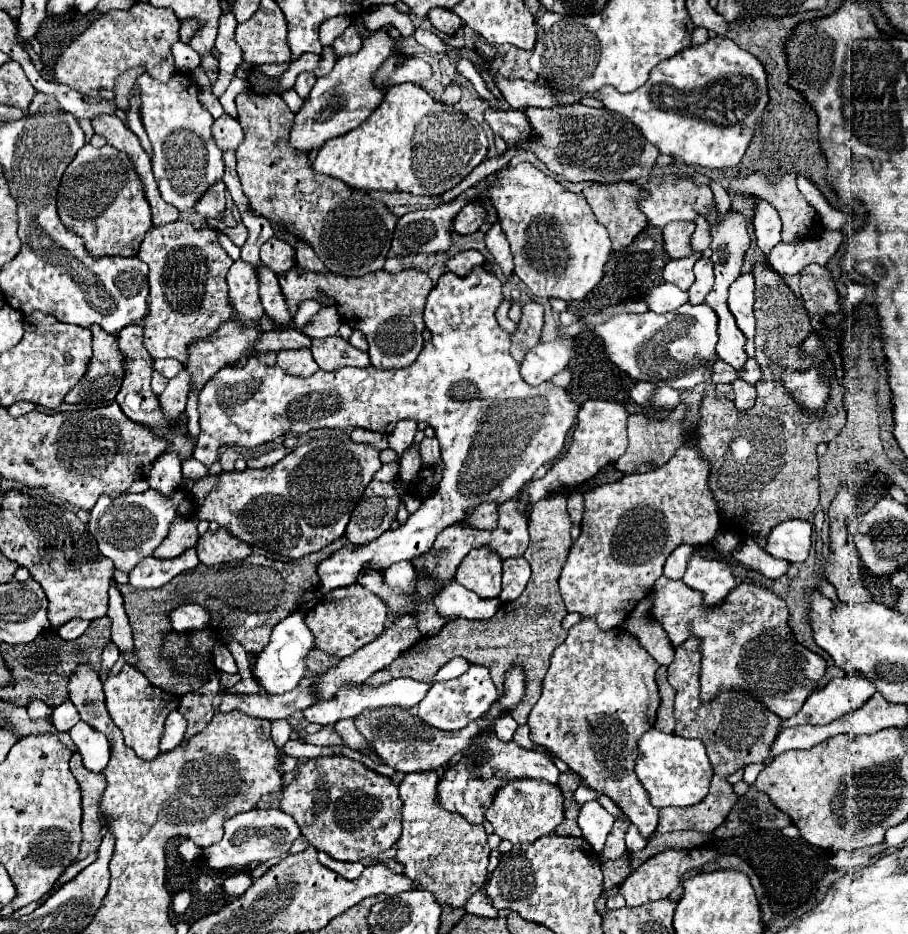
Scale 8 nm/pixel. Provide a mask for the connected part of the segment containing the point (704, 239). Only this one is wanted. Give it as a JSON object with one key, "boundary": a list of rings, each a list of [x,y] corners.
{"boundary":[[[699,216],[699,220],[697,220],[697,228],[695,228],[693,236],[691,236],[691,248],[693,248],[695,252],[703,252],[703,250],[709,248],[709,244],[711,244],[709,224],[707,224],[707,220],[705,220],[703,216]]]}

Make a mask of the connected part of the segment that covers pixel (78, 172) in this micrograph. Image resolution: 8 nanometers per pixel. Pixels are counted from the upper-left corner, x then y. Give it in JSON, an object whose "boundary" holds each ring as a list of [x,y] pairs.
{"boundary":[[[85,144],[77,152],[61,178],[57,212],[65,228],[81,236],[87,252],[95,258],[137,256],[147,230],[153,226],[151,210],[133,164],[113,146],[93,148]]]}

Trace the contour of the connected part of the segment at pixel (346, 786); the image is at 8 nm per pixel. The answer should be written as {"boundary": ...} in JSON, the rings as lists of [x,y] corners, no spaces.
{"boundary":[[[321,756],[299,764],[295,780],[283,788],[281,810],[295,818],[313,848],[341,862],[377,858],[399,840],[401,832],[397,786],[391,778],[345,756]]]}

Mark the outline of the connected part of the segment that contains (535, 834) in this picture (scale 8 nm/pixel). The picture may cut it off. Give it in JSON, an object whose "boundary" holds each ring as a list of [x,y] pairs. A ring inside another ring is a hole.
{"boundary":[[[511,780],[511,784],[503,784],[503,788],[495,792],[495,800],[485,816],[501,840],[509,840],[511,844],[535,842],[555,832],[563,822],[563,794],[557,784],[547,784],[545,780]]]}

